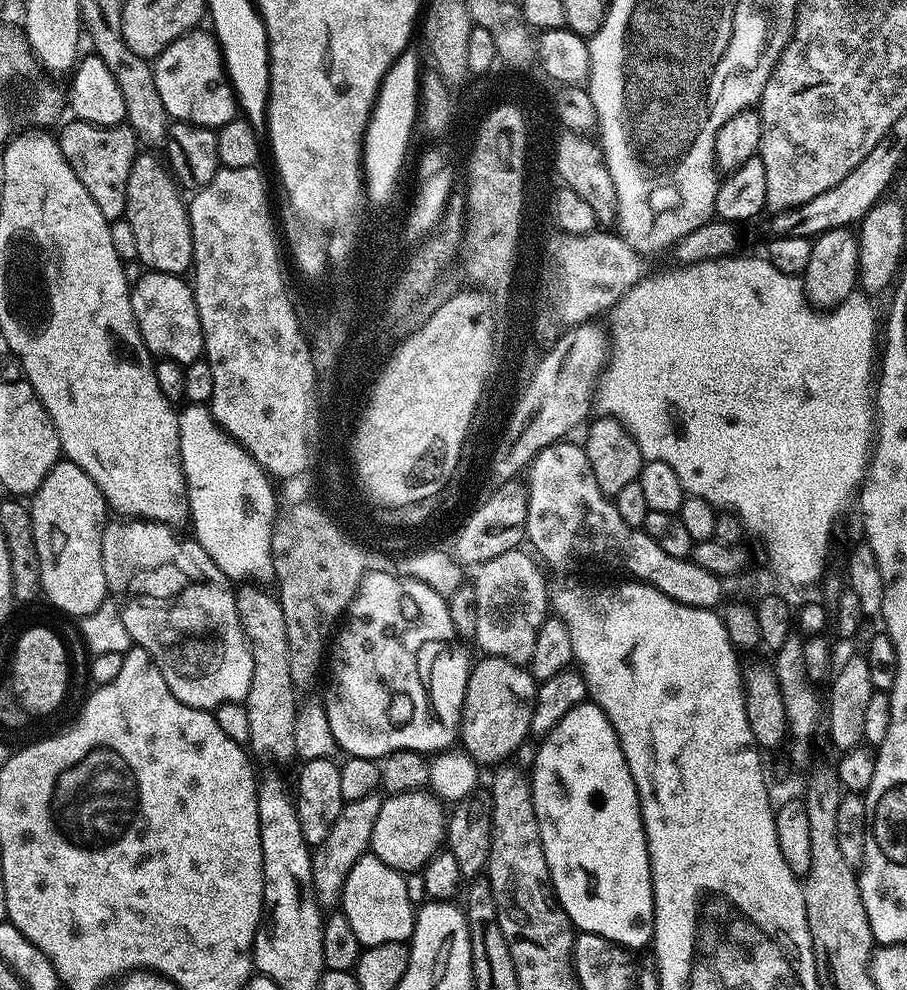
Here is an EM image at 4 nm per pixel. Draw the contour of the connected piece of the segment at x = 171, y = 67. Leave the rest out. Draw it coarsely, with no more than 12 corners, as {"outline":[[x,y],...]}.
{"outline":[[215,35],[155,58],[173,121],[218,130],[238,105]]}

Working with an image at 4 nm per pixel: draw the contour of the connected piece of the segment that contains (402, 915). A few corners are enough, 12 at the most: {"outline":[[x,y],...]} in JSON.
{"outline":[[366,854],[340,904],[364,948],[411,941],[405,873]]}

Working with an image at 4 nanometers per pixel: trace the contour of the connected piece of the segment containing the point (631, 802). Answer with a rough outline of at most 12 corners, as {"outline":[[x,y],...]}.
{"outline":[[574,706],[530,779],[580,932],[653,941],[648,839],[610,718]]}

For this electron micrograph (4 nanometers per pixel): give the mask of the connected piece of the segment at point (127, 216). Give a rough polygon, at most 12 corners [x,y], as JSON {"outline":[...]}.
{"outline":[[138,154],[123,219],[145,269],[193,267],[189,205],[165,161]]}

